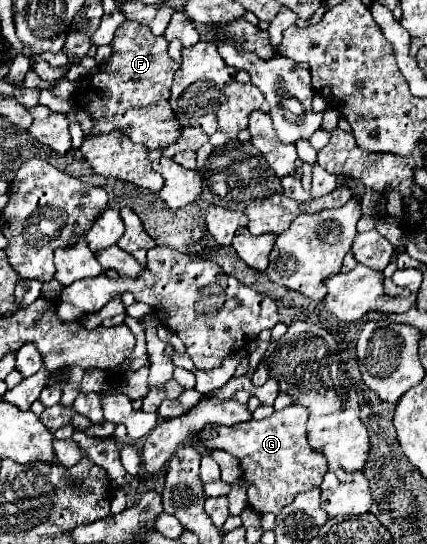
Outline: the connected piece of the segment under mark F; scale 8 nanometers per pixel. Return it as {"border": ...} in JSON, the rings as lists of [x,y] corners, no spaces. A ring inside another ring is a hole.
{"border":[[[126,20],[116,32],[112,48],[112,58],[90,70],[88,78],[78,86],[76,102],[88,110],[94,120],[90,134],[120,130],[130,140],[144,144],[148,150],[160,150],[172,144],[180,134],[180,124],[168,106],[168,96],[180,64],[168,56],[166,38],[154,36],[150,28],[134,20]]]}

